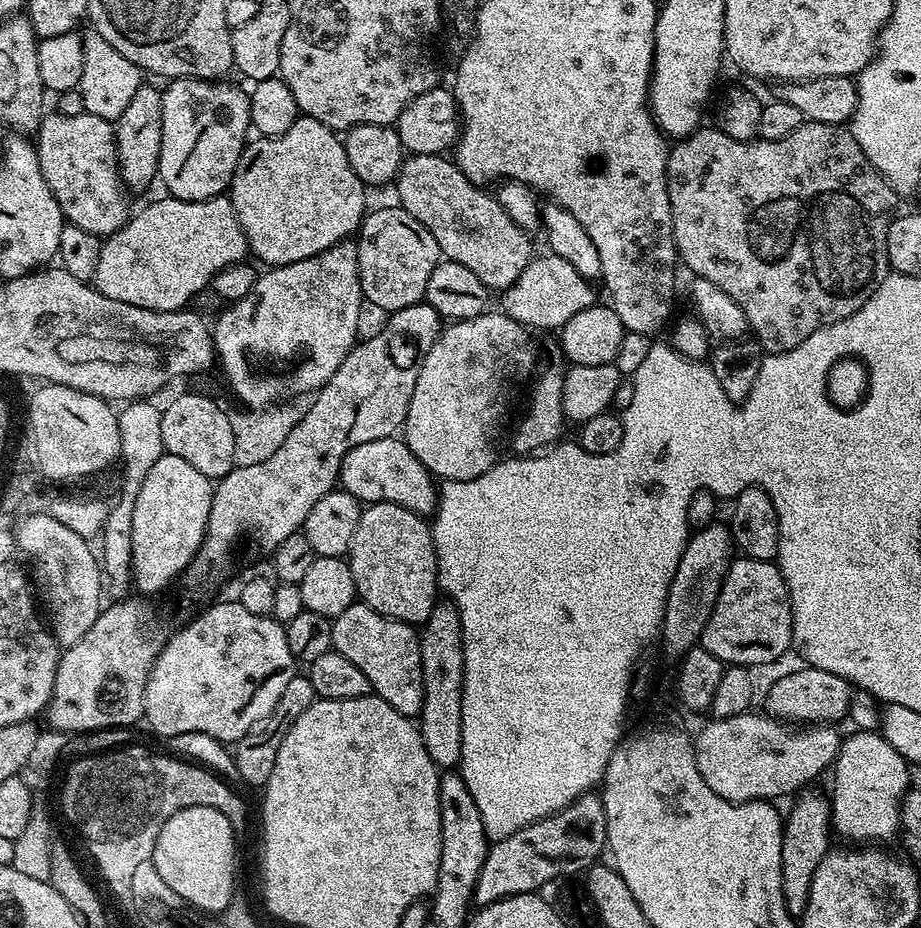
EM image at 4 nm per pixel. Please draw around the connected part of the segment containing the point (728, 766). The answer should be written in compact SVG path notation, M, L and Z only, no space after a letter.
M756 710L743 712L734 718L712 718L709 721L701 730L700 737L697 735L694 740L698 774L702 774L702 782L706 782L706 786L710 786L710 790L714 790L718 798L726 798L732 804L745 804L747 800L772 802L777 799L775 796L791 797L799 793L808 786L803 784L810 783L815 776L822 775L827 768L829 771L835 765L842 743L841 733L836 733L835 727L827 724L793 726L767 714L759 716Z

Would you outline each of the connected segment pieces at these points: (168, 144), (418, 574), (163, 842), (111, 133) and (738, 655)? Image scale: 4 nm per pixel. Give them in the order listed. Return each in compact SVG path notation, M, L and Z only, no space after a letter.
M174 80L167 85L169 88L165 87L162 91L162 150L158 180L168 187L167 195L176 200L209 200L221 195L232 183L232 175L249 139L252 119L249 93L224 83L228 82Z
M385 500L361 507L358 527L354 530L354 538L348 547L346 559L350 566L350 574L354 574L359 603L403 624L422 626L426 618L430 618L430 610L434 610L438 603L438 577L432 530L425 517Z
M192 806L192 812L180 810L180 816L176 816L176 820L172 820L172 824L168 824L168 828L162 826L162 829L164 836L160 836L160 848L156 848L156 864L160 864L160 872L164 872L164 880L168 880L168 884L172 884L172 888L176 888L176 892L184 892L184 896L188 896L188 900L196 900L196 904L204 904L204 908L226 908L238 884L236 883L236 843L238 843L238 837L230 826L230 818L226 818L226 814L222 814L210 806Z
M83 110L73 116L48 116L40 121L36 153L46 186L58 198L65 221L94 236L107 238L128 223L130 211L124 201L120 163L116 161L116 133L109 121Z
M733 559L726 578L722 582L718 602L714 602L710 622L706 622L706 626L700 635L699 647L705 648L710 654L714 654L714 658L718 658L726 666L772 664L787 648L793 647L790 594L786 590L786 582L780 573L779 564L771 560Z

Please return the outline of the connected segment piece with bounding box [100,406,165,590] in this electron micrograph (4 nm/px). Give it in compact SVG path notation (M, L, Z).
M124 406L119 409L118 435L121 439L119 463L124 463L123 489L124 504L113 503L108 516L105 518L102 531L102 550L100 549L100 564L105 579L118 590L129 587L131 583L131 542L130 526L132 525L132 507L134 498L142 486L142 478L150 471L150 466L158 462L160 456L165 455L164 443L162 442L162 422L160 421L161 409L140 408L144 406Z

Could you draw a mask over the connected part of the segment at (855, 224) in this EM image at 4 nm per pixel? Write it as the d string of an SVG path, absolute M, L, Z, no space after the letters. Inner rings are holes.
M806 122L794 134L781 140L738 141L728 137L715 126L701 127L691 136L681 139L680 144L668 154L667 182L672 211L672 237L676 243L679 259L693 273L693 277L714 282L721 290L726 290L738 306L742 306L742 314L746 314L751 335L758 341L765 353L775 354L794 350L794 346L802 346L810 334L820 331L826 324L833 324L842 318L850 318L864 303L882 286L882 282L890 275L888 267L888 251L886 238L888 227L897 211L898 197L896 191L882 178L879 170L862 154L858 142L854 142L851 131L839 124L814 124Z

